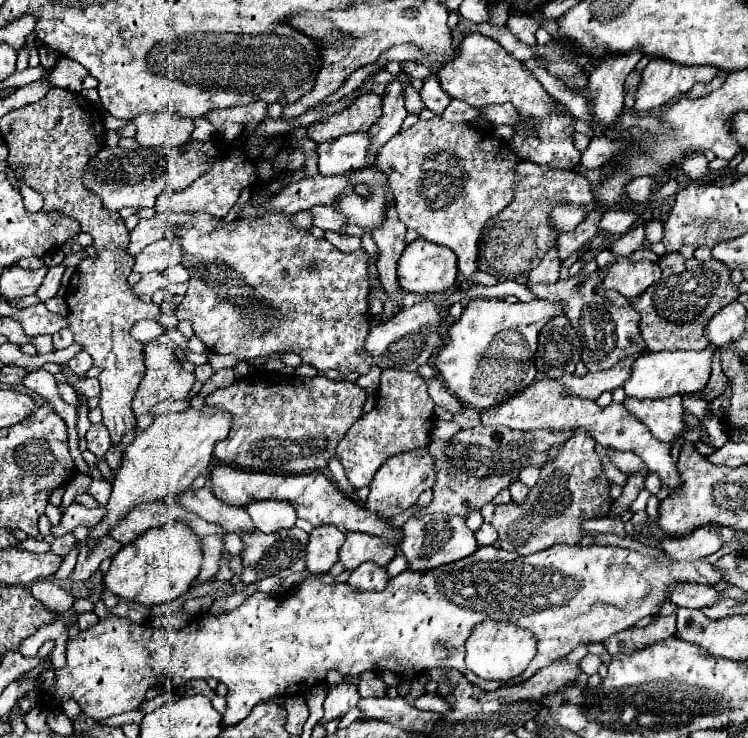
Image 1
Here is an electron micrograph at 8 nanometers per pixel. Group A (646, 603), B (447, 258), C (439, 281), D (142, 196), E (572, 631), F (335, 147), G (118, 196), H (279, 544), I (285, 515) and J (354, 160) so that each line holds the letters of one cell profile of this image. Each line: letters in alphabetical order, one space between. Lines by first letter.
A E
B C
D G
F J
H
I

